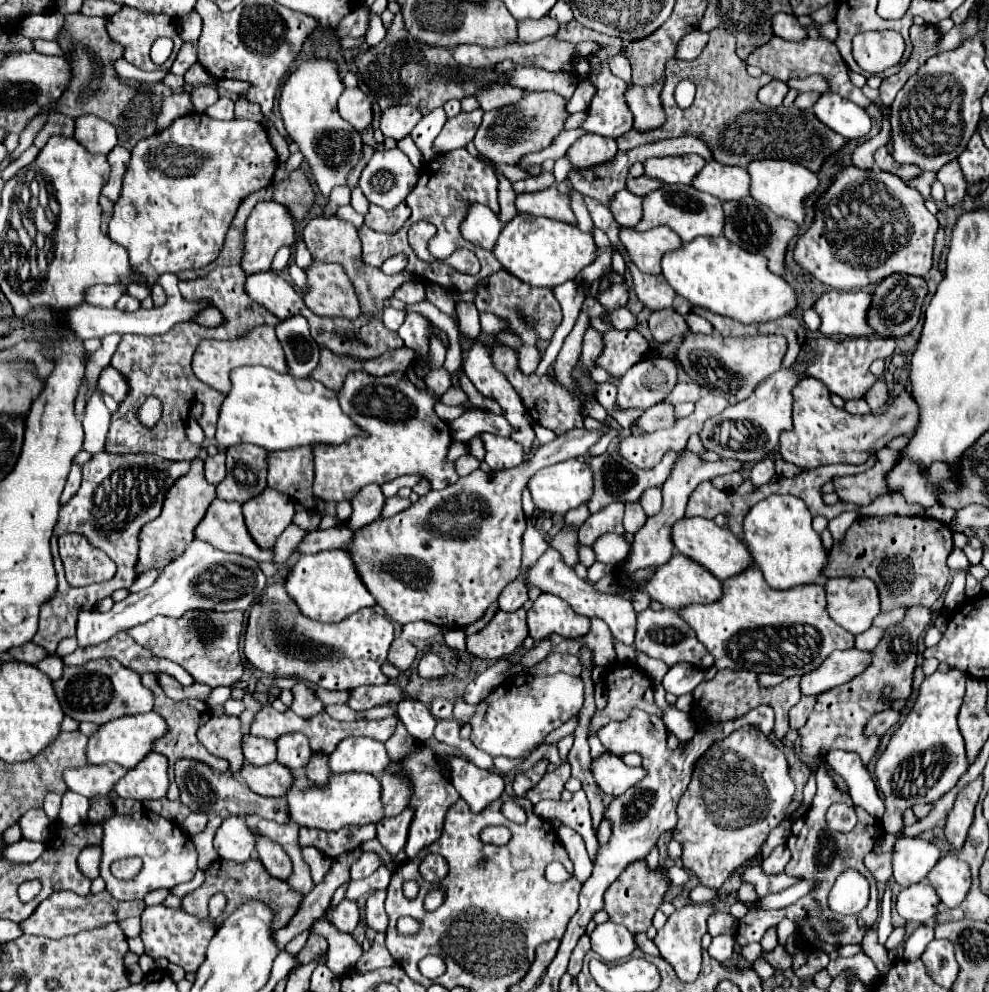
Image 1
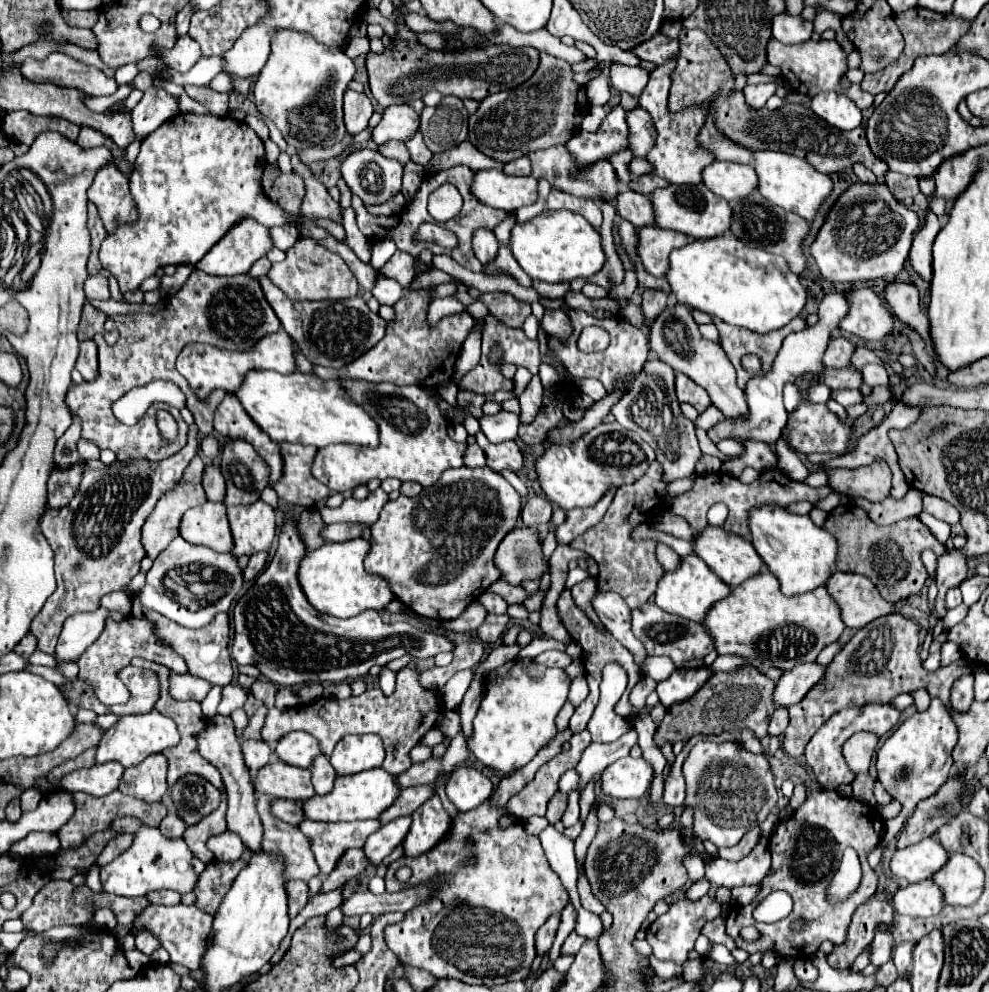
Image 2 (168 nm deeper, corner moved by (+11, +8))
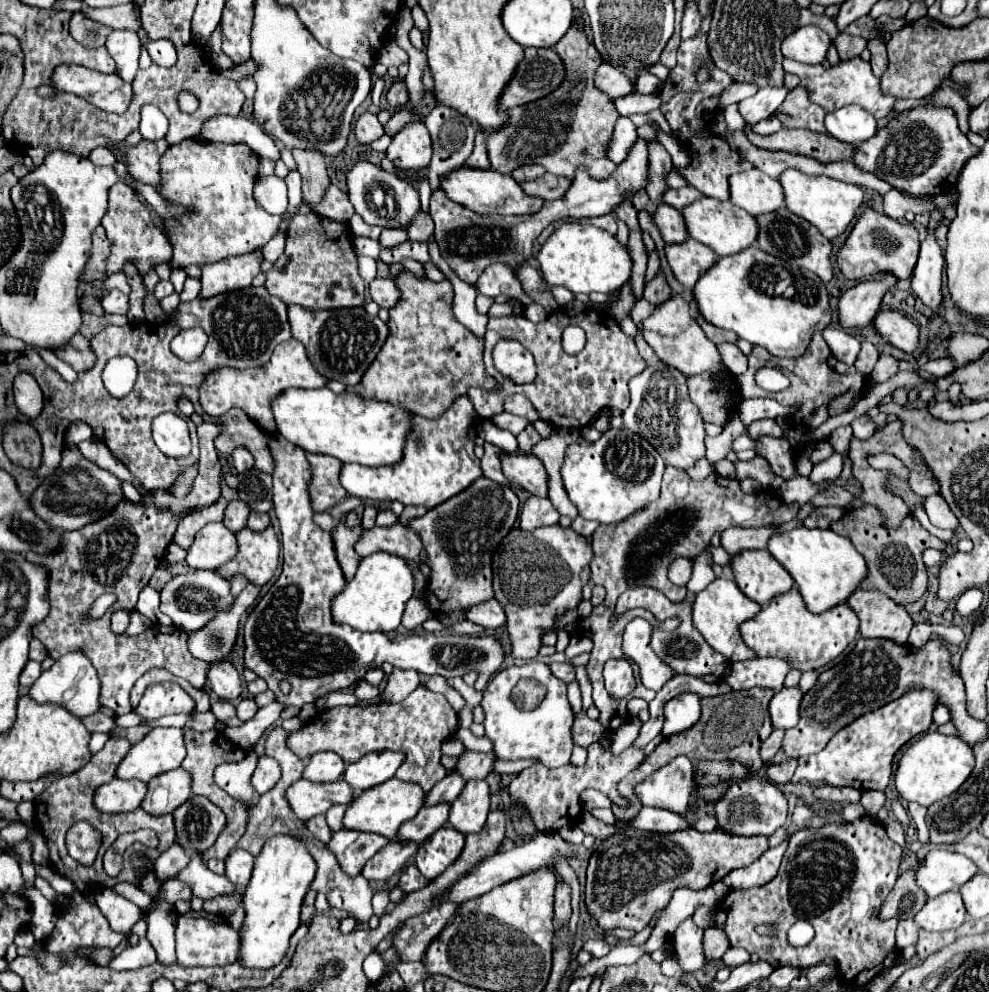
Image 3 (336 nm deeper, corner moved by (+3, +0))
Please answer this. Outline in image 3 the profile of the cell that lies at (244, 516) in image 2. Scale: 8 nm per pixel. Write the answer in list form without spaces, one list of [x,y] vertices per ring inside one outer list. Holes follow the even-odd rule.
[[[272,525],[262,533],[242,529],[236,537],[238,537],[238,553],[232,561],[216,569],[218,575],[226,577],[228,581],[234,575],[244,575],[248,583],[260,587],[266,585],[278,567],[278,553],[280,553],[280,543]]]

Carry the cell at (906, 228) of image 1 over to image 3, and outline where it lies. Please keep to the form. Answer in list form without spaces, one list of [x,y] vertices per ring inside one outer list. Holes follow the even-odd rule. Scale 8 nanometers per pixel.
[[[866,209],[860,221],[854,225],[846,245],[838,253],[838,267],[846,279],[872,279],[882,273],[892,273],[898,279],[910,279],[914,265],[918,261],[918,231],[912,225],[904,225],[888,215],[882,215],[874,209]]]

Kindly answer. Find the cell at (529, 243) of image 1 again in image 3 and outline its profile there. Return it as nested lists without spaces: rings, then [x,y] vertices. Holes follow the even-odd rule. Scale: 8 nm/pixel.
[[[564,223],[552,233],[536,255],[540,271],[550,287],[562,285],[572,293],[612,293],[620,289],[632,273],[632,257],[626,245],[620,245],[614,235],[588,223]]]

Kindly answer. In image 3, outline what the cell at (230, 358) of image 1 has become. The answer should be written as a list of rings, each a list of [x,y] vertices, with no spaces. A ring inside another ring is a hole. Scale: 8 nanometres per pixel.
[[[290,339],[290,341],[280,343],[274,349],[272,359],[262,367],[244,369],[244,371],[224,367],[224,369],[210,373],[200,387],[200,403],[202,403],[204,411],[210,415],[222,415],[232,407],[242,407],[242,411],[248,415],[248,419],[254,421],[264,433],[278,433],[274,415],[272,415],[272,401],[276,397],[280,397],[288,387],[316,389],[316,387],[324,387],[326,383],[328,383],[328,379],[322,377],[314,369],[314,365],[310,365],[304,345],[300,341]]]

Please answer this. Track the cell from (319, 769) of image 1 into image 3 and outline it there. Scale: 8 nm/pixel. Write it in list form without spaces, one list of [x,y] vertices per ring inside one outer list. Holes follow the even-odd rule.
[[[334,805],[334,807],[326,813],[326,821],[328,821],[328,825],[330,825],[330,829],[332,829],[332,831],[344,829],[344,825],[342,825],[344,811],[346,811],[346,805]]]

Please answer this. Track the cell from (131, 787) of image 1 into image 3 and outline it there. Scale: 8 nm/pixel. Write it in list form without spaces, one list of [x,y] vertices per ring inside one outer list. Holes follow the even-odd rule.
[[[174,769],[154,777],[148,783],[148,793],[142,809],[152,815],[174,813],[174,809],[188,801],[188,797],[192,797],[192,779],[184,769]]]

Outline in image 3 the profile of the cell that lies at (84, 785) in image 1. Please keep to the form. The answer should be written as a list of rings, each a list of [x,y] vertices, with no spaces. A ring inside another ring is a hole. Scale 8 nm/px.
[[[112,779],[110,783],[102,785],[94,795],[94,805],[102,813],[130,813],[142,805],[142,797],[146,797],[146,785],[138,779],[124,781],[124,779]]]

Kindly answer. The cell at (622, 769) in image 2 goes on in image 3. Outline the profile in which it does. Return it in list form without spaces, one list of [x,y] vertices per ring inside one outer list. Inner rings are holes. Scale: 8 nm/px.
[[[682,755],[636,785],[636,793],[644,805],[662,807],[682,817],[690,813],[696,789],[698,783],[694,781],[690,759]]]

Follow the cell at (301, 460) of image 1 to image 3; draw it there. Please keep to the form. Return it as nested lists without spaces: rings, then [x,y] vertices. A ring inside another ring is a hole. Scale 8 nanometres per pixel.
[[[308,453],[308,461],[312,467],[312,483],[310,483],[310,499],[312,509],[316,513],[332,509],[336,503],[346,499],[346,489],[340,485],[342,461],[330,455],[312,455]]]

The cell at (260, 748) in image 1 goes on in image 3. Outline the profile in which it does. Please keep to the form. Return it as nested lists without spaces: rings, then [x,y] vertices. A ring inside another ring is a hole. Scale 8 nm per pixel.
[[[264,755],[258,761],[258,767],[256,767],[254,775],[252,775],[250,785],[258,795],[264,795],[278,783],[278,779],[280,779],[280,765],[272,757]]]

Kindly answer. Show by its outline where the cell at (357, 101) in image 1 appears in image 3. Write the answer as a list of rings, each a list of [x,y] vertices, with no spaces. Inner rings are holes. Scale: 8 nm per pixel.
[[[362,113],[360,119],[356,121],[356,139],[364,145],[380,139],[384,135],[384,127],[380,125],[380,121],[376,119],[374,113]]]

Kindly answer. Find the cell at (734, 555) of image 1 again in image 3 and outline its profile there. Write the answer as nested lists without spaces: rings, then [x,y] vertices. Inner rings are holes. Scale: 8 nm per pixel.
[[[742,551],[732,557],[730,569],[742,593],[760,605],[794,587],[794,579],[768,551]]]

